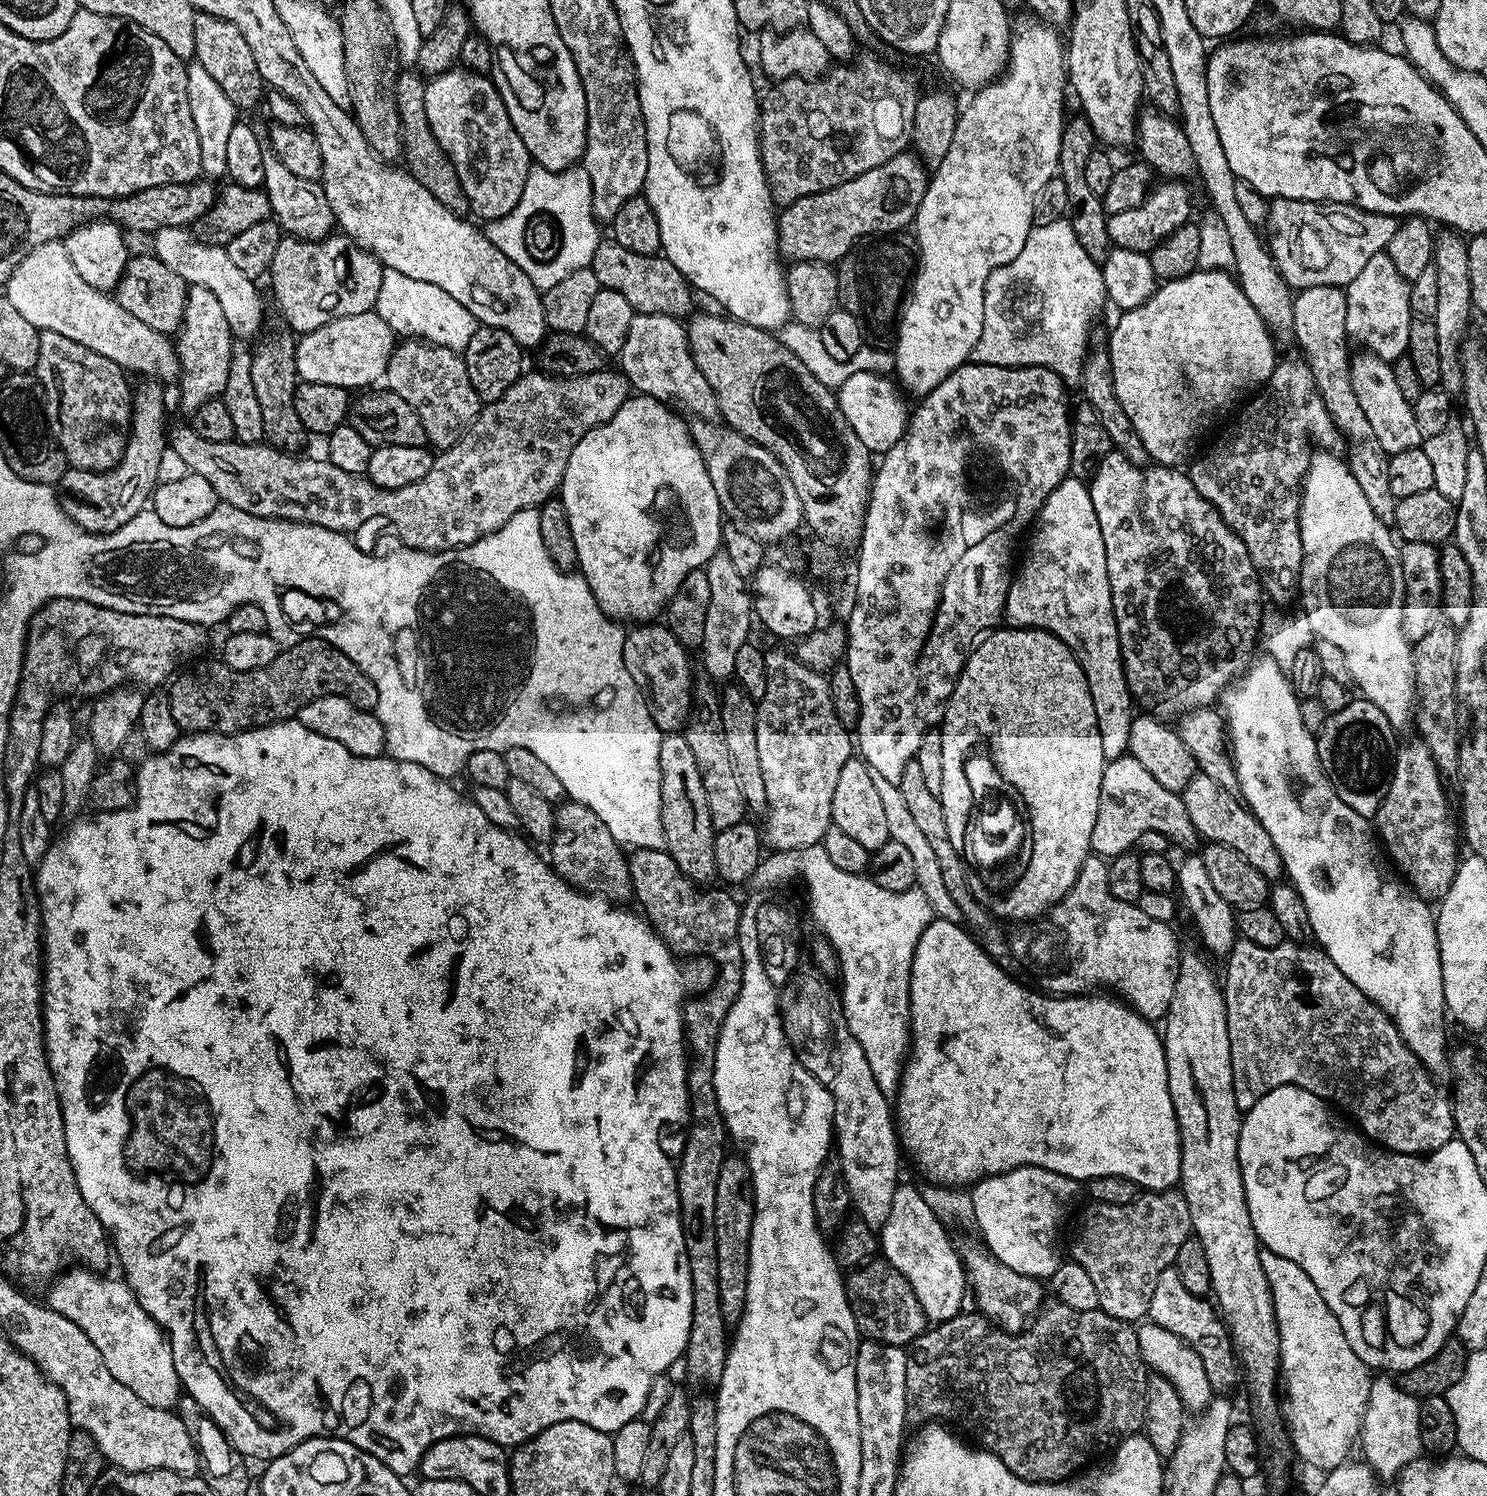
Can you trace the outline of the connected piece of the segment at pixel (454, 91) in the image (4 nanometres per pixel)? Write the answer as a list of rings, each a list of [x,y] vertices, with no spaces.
[[[457,66],[440,76],[431,77],[425,86],[426,117],[429,119],[433,134],[452,160],[471,204],[471,211],[480,215],[484,222],[491,222],[510,214],[522,198],[526,186],[528,171],[534,167],[531,154],[526,150],[526,142],[514,128],[510,114],[500,97],[495,83],[482,72],[473,72],[471,68]]]

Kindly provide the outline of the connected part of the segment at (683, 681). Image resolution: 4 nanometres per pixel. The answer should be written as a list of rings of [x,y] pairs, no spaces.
[[[640,622],[627,629],[624,637],[624,661],[630,678],[638,685],[648,701],[650,718],[661,733],[680,732],[687,725],[694,703],[692,684],[692,660],[689,649],[674,638],[674,634],[663,623]]]

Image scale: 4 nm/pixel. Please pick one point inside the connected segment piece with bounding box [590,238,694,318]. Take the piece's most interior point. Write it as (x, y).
(652, 284)

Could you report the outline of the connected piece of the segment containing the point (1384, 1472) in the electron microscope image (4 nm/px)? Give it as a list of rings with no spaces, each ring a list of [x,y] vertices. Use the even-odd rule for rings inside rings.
[[[1380,1374],[1372,1381],[1358,1444],[1364,1454],[1363,1459],[1382,1480],[1386,1476],[1399,1477],[1405,1466],[1421,1457],[1420,1400],[1406,1394],[1391,1375]]]

